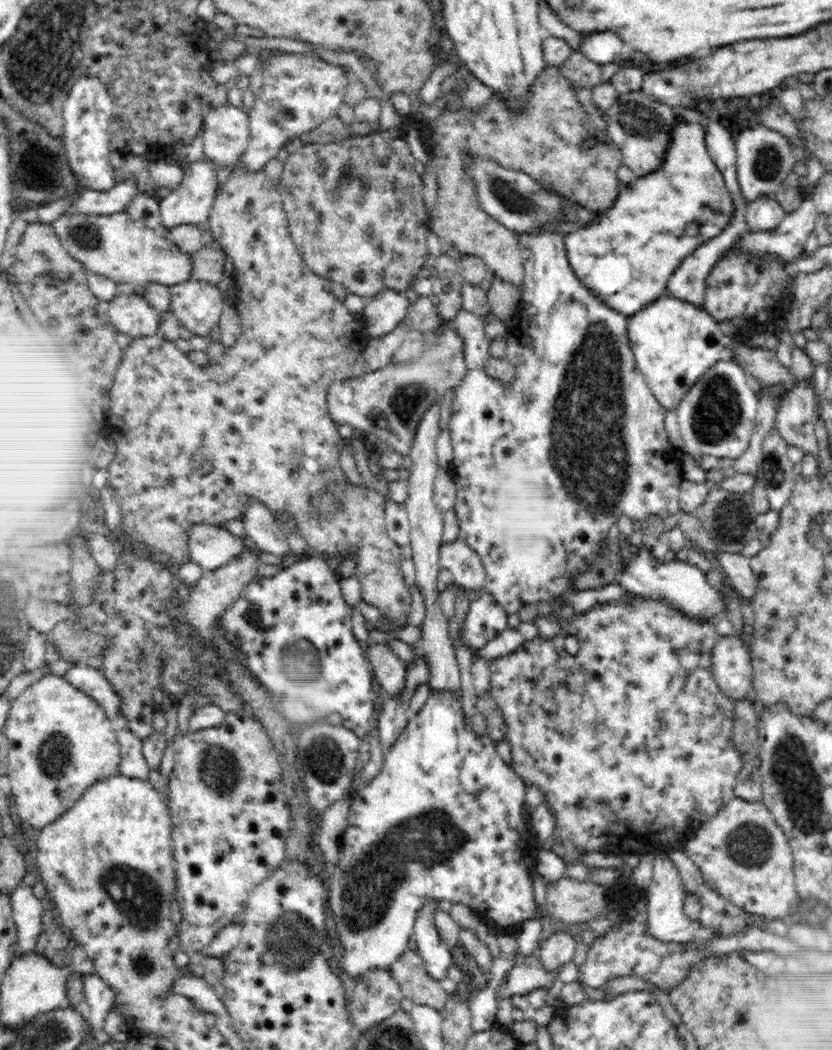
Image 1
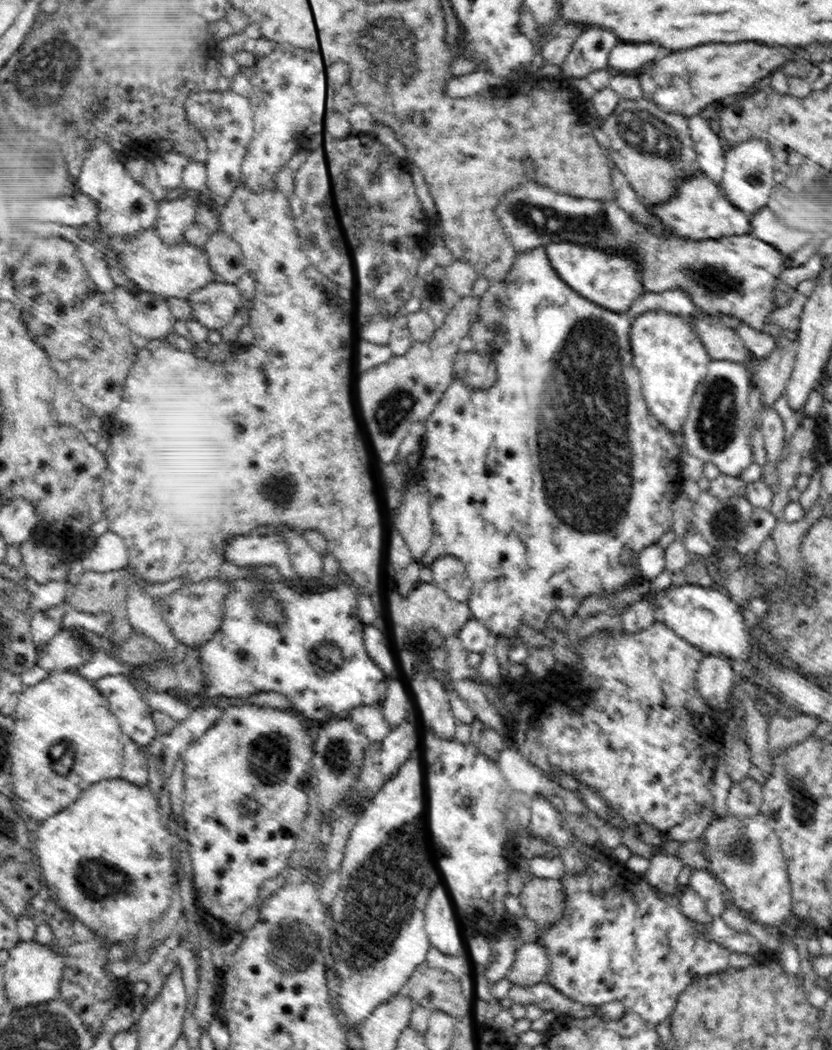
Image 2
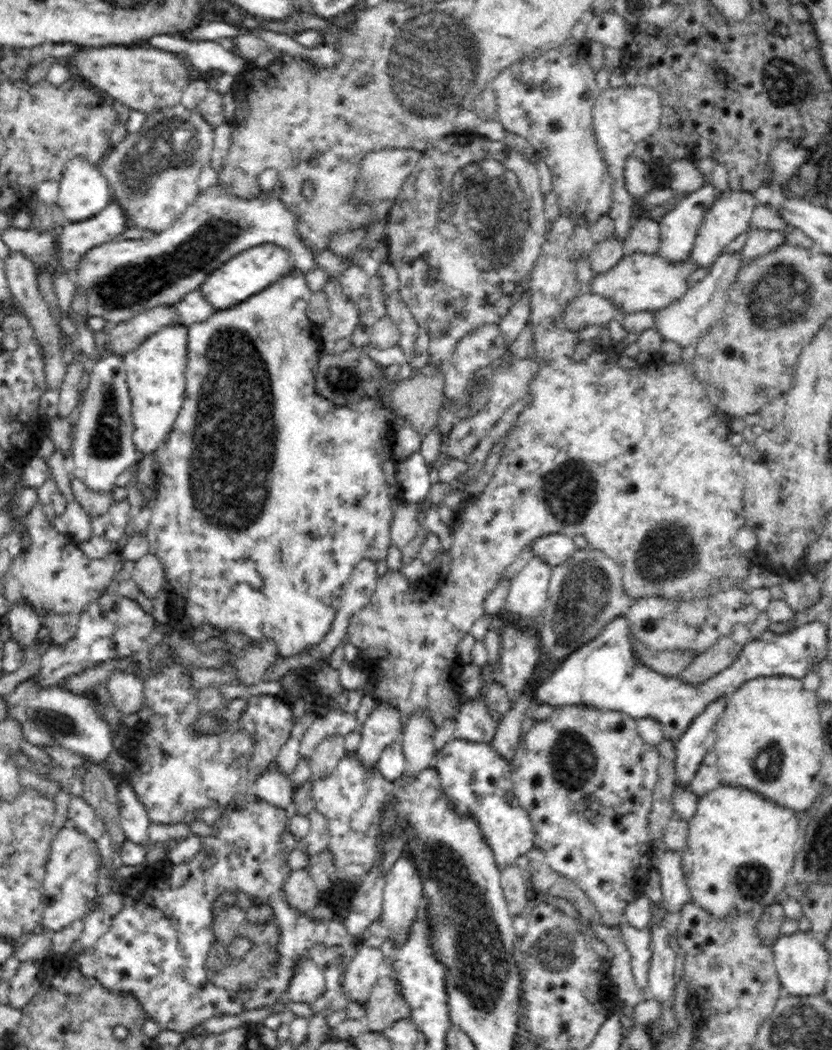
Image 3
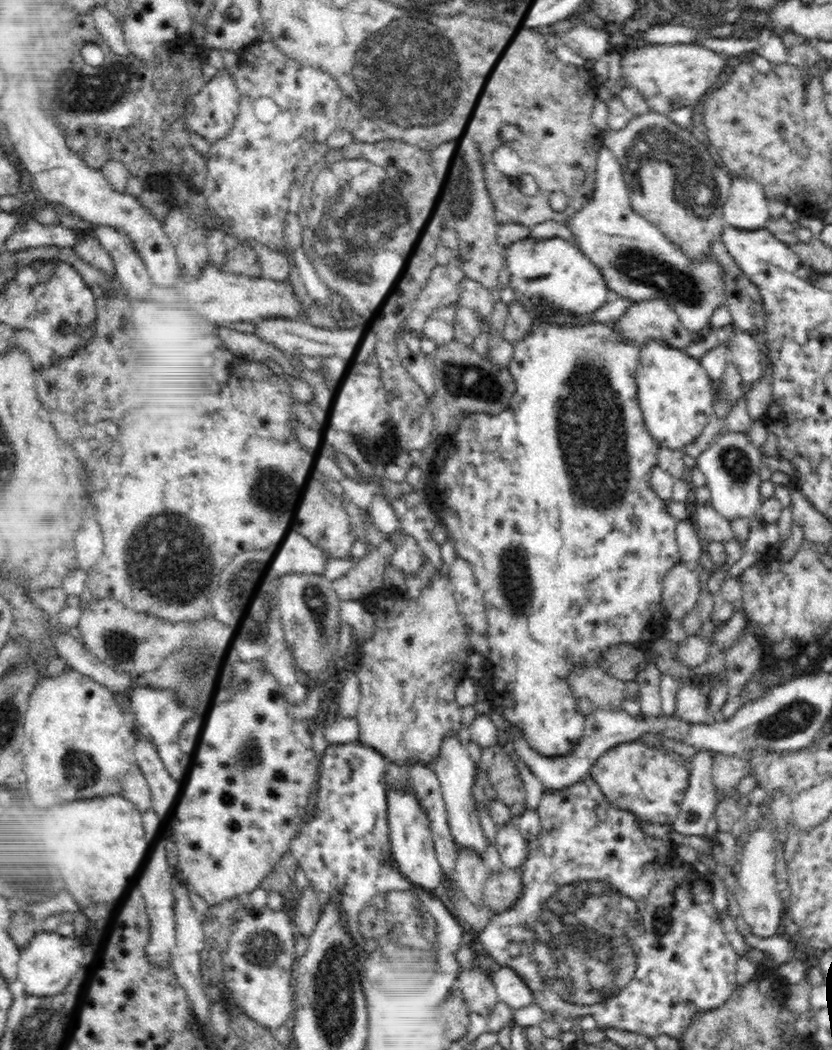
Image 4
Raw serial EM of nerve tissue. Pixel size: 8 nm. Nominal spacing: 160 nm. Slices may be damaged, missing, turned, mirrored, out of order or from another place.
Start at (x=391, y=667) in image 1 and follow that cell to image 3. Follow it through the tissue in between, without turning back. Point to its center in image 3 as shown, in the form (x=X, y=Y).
(x=416, y=741)

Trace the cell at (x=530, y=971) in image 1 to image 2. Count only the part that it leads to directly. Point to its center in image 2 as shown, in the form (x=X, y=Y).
(x=547, y=998)

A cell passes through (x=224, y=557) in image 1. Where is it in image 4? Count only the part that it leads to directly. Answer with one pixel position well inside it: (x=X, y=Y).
(x=289, y=553)

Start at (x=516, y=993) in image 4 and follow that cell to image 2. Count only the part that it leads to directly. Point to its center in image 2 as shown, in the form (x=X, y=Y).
(x=531, y=967)

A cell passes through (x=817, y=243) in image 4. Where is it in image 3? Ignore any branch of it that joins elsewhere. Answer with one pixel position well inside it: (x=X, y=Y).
(x=19, y=271)

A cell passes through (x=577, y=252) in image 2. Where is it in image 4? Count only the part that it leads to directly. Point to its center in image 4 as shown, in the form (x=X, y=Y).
(x=551, y=272)

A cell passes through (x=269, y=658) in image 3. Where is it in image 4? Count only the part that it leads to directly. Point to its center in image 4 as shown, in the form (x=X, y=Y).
(x=592, y=688)

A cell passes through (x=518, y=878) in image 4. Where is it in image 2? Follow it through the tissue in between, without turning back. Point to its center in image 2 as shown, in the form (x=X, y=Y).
(x=543, y=899)

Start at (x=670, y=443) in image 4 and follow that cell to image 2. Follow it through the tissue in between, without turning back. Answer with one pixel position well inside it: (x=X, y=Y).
(x=671, y=357)

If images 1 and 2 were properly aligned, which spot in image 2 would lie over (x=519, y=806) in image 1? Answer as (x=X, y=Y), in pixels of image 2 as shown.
(x=508, y=808)

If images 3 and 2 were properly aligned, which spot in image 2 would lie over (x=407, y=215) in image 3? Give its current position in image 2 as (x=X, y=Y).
(x=413, y=217)

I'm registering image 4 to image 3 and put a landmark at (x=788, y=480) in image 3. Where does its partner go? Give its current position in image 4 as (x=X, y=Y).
(x=50, y=483)

